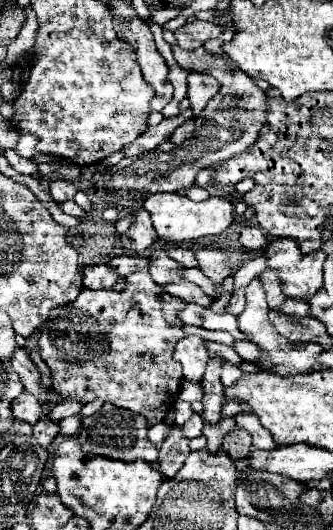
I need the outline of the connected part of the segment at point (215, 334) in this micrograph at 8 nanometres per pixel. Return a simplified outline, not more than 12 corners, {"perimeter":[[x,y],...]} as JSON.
{"perimeter":[[185,326],[186,336],[223,343],[234,348],[235,340],[226,331],[211,331],[196,326]]}

